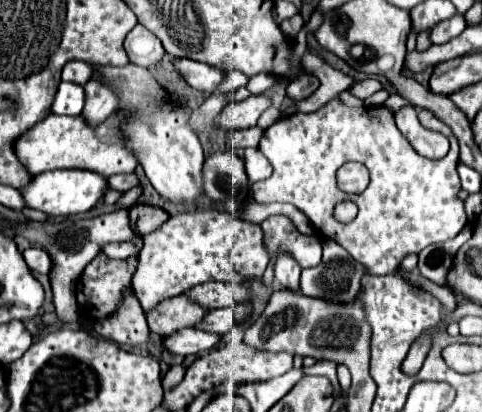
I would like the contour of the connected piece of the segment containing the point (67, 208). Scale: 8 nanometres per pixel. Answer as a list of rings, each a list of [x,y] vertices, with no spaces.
[[[69,168],[69,170],[51,170],[51,172],[37,174],[35,180],[27,188],[23,188],[21,194],[29,208],[43,210],[51,216],[69,216],[69,214],[81,214],[81,212],[91,210],[105,196],[107,188],[109,184],[105,176],[91,170]]]

